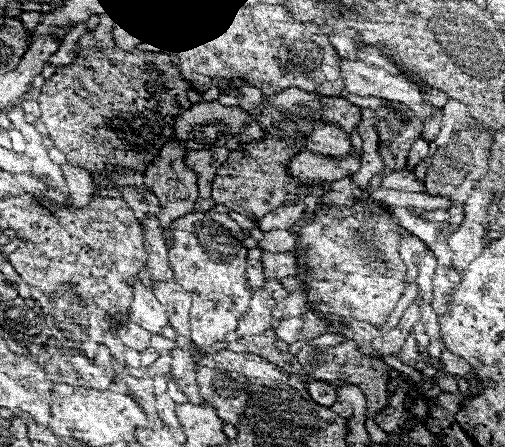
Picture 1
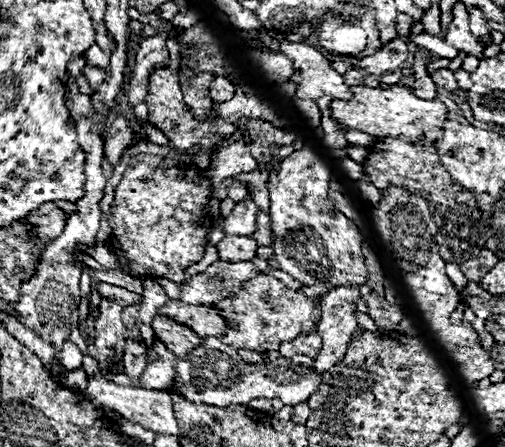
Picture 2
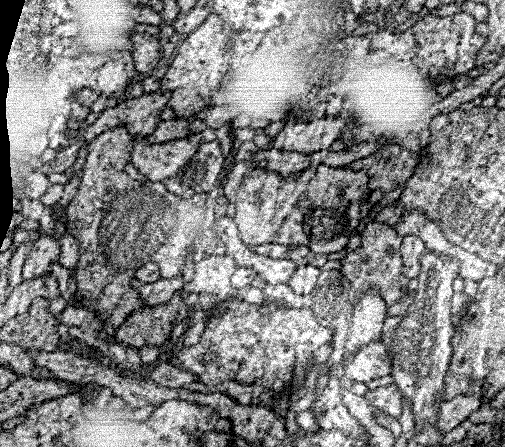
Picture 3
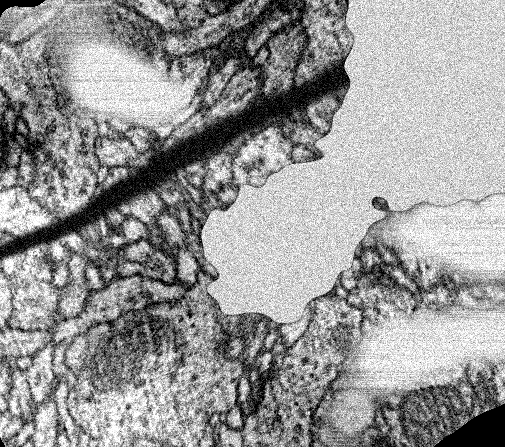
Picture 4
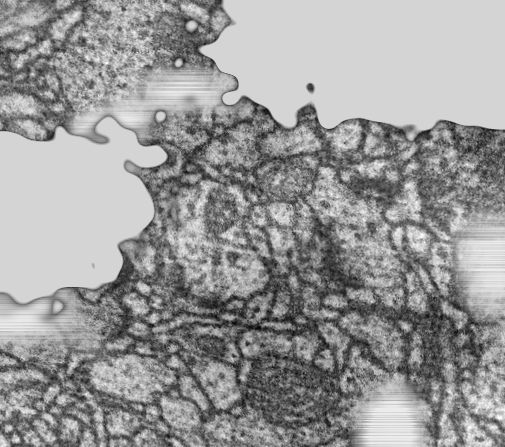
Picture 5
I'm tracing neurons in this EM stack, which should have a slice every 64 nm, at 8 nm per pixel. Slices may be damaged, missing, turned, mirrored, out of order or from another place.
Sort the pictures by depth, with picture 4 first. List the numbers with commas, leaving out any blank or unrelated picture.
4, 5, 3, 2, 1

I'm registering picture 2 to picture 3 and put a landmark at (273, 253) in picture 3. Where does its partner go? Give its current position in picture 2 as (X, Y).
(259, 206)

